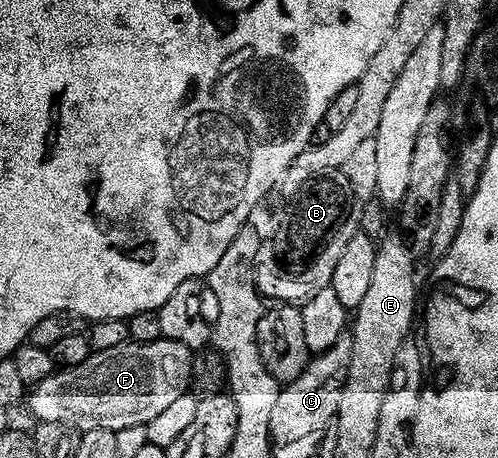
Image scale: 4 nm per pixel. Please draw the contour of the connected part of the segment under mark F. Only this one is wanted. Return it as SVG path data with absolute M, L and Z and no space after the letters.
M161 338L153 343L126 342L118 349L95 352L82 365L57 370L46 381L35 384L27 392L26 407L32 410L33 420L41 423L57 423L72 427L75 431L121 431L131 427L142 427L154 417L159 417L178 397L189 394L192 382L192 361L194 353L178 341Z

